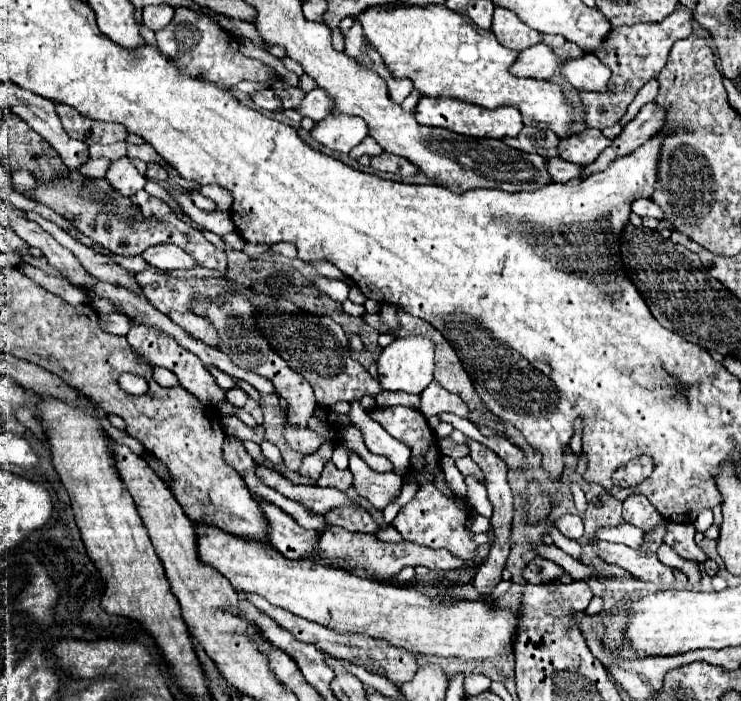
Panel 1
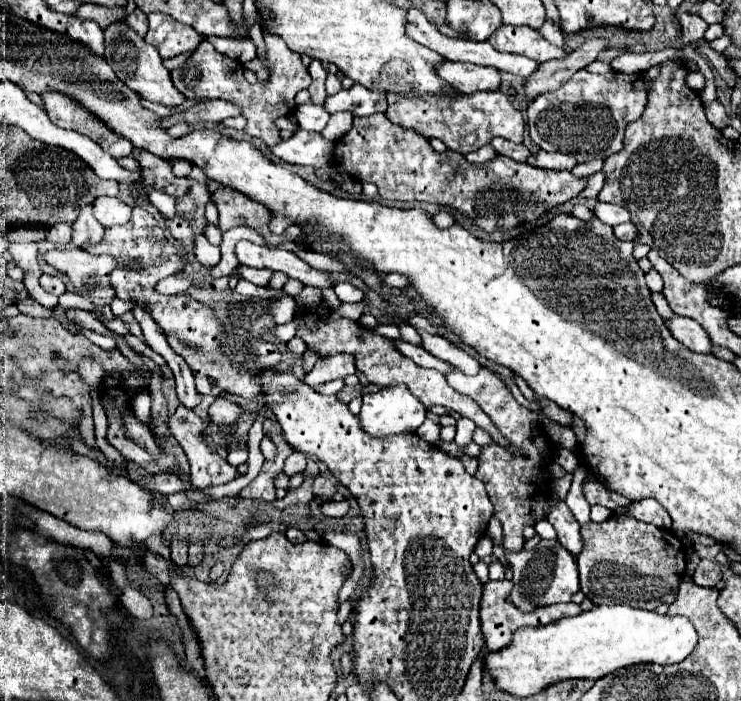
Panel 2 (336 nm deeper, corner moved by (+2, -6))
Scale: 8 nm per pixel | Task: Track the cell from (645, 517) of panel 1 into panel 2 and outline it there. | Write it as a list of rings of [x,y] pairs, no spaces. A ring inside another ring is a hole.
[[[612,515],[604,523],[590,523],[582,529],[584,547],[576,557],[580,571],[580,591],[594,605],[630,605],[638,609],[656,609],[662,603],[672,603],[676,599],[678,583],[682,581],[686,569],[686,551],[682,551],[682,541],[668,529],[658,529],[652,523],[638,521],[634,517]]]

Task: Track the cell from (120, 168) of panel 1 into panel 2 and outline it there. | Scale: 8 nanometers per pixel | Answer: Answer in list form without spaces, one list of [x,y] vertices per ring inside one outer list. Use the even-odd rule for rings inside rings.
[[[98,197],[94,201],[94,217],[104,225],[124,225],[132,217],[132,207],[118,197]]]

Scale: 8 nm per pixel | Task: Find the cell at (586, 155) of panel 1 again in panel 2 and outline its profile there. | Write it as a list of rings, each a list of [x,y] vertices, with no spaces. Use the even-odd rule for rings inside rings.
[[[538,151],[536,155],[528,157],[528,163],[532,167],[540,167],[540,169],[554,169],[554,171],[562,171],[562,169],[572,169],[576,165],[576,159],[562,155],[562,153],[548,153],[548,151]]]

